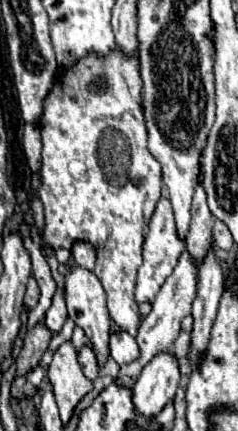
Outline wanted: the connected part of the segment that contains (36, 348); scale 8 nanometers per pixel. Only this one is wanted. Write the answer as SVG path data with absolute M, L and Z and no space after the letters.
M37 324L35 328L31 328L27 332L23 350L17 356L17 376L25 376L33 368L39 366L45 350L49 346L49 340L51 340L51 332L45 330L43 324Z

